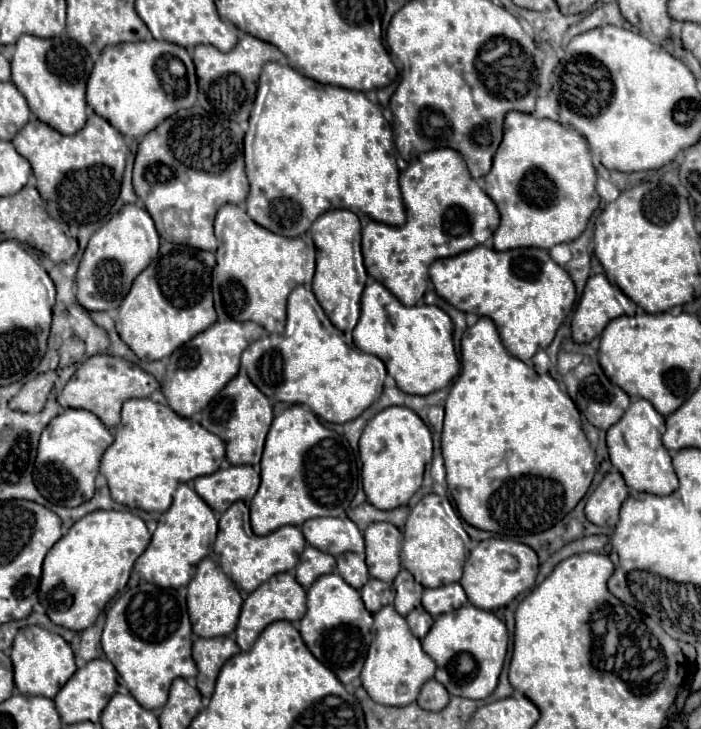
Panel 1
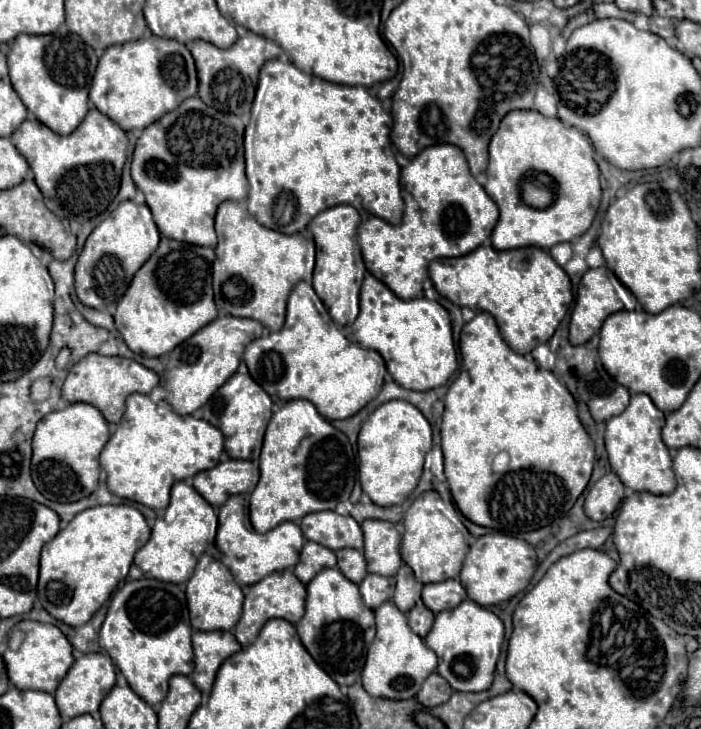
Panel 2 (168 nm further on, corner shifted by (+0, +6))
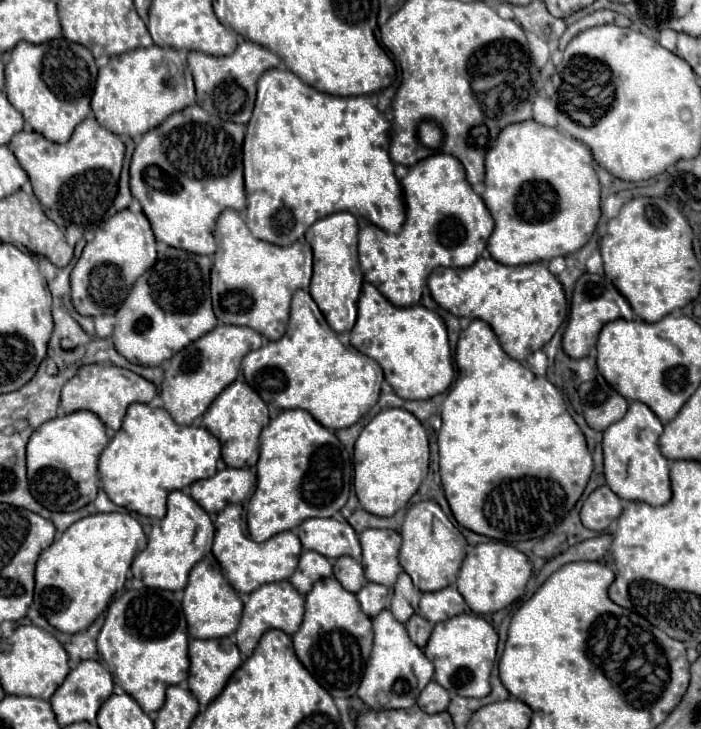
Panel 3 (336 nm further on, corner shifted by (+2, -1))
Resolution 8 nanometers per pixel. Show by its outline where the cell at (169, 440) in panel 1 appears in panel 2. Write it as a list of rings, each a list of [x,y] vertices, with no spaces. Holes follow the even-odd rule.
[[[130,394],[130,398],[126,400],[126,412],[122,416],[122,422],[118,424],[118,430],[110,436],[104,450],[100,452],[100,466],[108,474],[106,484],[112,494],[118,494],[126,500],[160,510],[168,506],[168,492],[174,482],[194,476],[202,470],[214,468],[220,460],[222,450],[224,450],[222,432],[210,426],[206,420],[196,420],[194,416],[180,416],[164,400],[156,404],[146,394]]]

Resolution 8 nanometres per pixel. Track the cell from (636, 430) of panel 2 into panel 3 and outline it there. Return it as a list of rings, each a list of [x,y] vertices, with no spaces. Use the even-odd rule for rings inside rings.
[[[632,403],[624,419],[612,423],[604,431],[604,477],[606,485],[622,499],[644,501],[648,505],[664,505],[670,501],[670,469],[666,457],[658,449],[658,437],[662,433],[660,419],[644,405]]]

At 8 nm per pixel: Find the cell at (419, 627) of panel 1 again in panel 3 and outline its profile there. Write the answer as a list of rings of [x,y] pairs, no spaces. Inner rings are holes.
[[[414,613],[414,615],[408,619],[408,623],[406,623],[406,631],[408,631],[410,639],[412,639],[420,649],[424,649],[424,645],[428,643],[428,637],[430,637],[430,633],[432,633],[432,627],[434,627],[434,623],[430,623],[428,619],[420,617],[418,613]]]

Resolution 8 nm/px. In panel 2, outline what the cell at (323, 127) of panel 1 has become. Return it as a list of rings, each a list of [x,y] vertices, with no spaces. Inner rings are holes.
[[[268,60],[262,70],[260,70],[259,80],[256,88],[254,102],[251,108],[250,121],[244,132],[244,157],[245,170],[250,190],[248,190],[248,212],[260,222],[262,226],[270,230],[278,230],[282,234],[296,234],[302,232],[308,222],[320,214],[322,210],[338,204],[350,204],[359,211],[370,212],[371,215],[378,216],[390,224],[400,224],[402,214],[404,214],[404,200],[400,194],[400,166],[396,164],[392,142],[390,142],[390,128],[392,128],[392,116],[384,112],[381,101],[374,96],[364,86],[340,86],[326,82],[318,76],[304,74],[298,70],[292,62],[280,62],[280,60]]]

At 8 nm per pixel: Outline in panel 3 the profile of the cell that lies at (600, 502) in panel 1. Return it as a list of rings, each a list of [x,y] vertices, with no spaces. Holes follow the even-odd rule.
[[[608,487],[594,489],[582,505],[580,519],[592,531],[604,531],[622,513],[622,499]]]

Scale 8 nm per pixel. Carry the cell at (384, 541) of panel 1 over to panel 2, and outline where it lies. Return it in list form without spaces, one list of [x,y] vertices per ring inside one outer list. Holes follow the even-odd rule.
[[[366,520],[362,524],[364,532],[364,556],[367,570],[386,578],[396,576],[400,558],[400,532],[392,522],[386,520]]]

